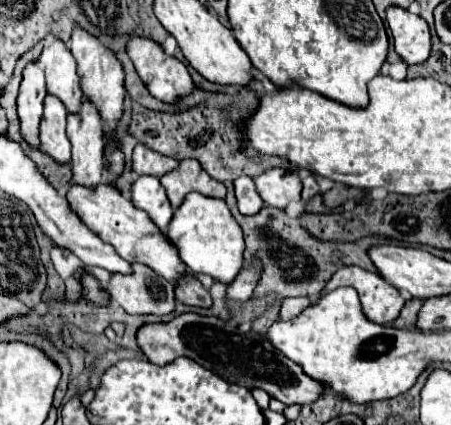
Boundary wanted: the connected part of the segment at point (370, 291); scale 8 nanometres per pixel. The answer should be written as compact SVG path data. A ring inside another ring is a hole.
M350 265L338 269L326 285L326 293L342 285L358 291L362 313L378 325L390 325L394 319L398 319L404 307L404 297L394 285L386 283L378 273L370 273L362 267Z

